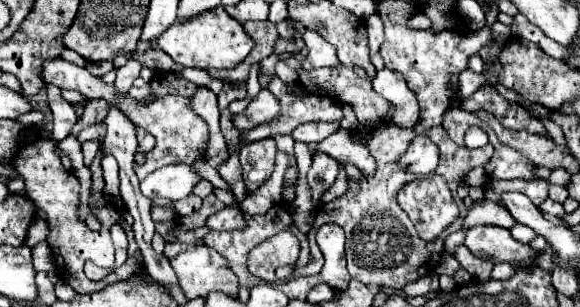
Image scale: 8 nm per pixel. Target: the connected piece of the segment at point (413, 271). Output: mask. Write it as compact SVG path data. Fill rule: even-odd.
M382 124L372 132L368 150L370 150L372 158L376 160L376 172L370 176L364 174L360 180L348 180L348 190L344 196L328 202L316 210L314 226L308 234L312 262L310 262L310 268L304 270L304 274L318 274L322 270L324 257L316 244L316 230L326 222L334 222L344 228L347 269L350 276L354 280L360 280L362 284L378 284L378 286L400 290L404 284L414 282L420 276L428 274L432 262L434 262L434 268L438 266L446 236L456 232L454 224L450 228L446 228L446 232L442 232L438 236L438 240L424 242L418 238L412 222L408 220L408 216L400 210L400 206L396 202L396 194L400 192L400 188L404 184L408 184L410 180L414 180L414 174L398 168L400 150L406 150L412 138L414 138L414 132L402 130L392 124Z

